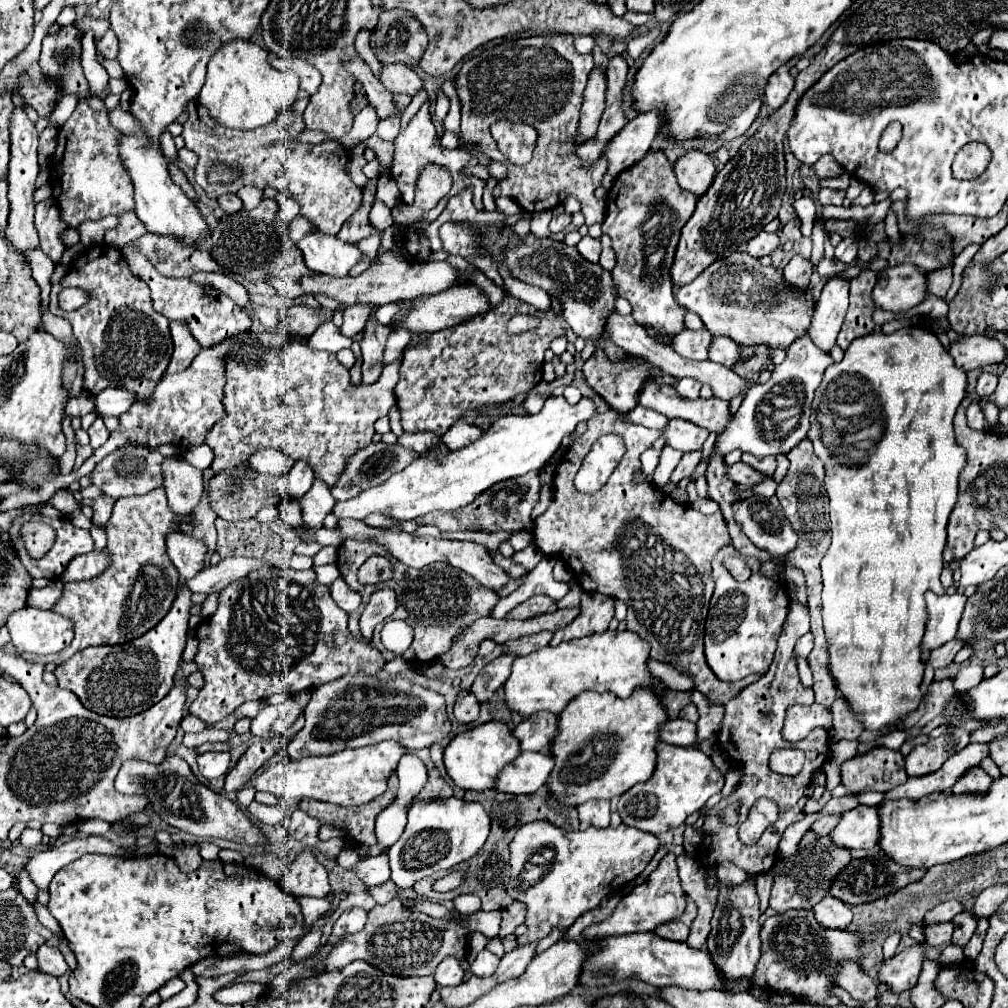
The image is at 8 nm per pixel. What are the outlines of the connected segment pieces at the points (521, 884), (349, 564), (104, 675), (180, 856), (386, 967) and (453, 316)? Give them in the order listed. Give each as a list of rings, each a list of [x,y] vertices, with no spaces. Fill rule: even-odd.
[[[547,821],[539,823],[527,823],[523,825],[515,839],[509,845],[511,851],[511,879],[507,885],[509,897],[515,901],[521,901],[525,905],[525,925],[527,933],[521,935],[519,943],[535,943],[543,937],[547,937],[553,929],[569,929],[583,913],[595,909],[603,897],[611,889],[617,889],[619,885],[635,879],[653,859],[653,855],[659,849],[659,839],[655,835],[647,835],[645,831],[635,831],[633,827],[619,825],[617,829],[607,827],[607,829],[587,829],[587,831],[563,831],[561,827],[555,827]],[[547,847],[555,851],[553,861],[549,863],[547,869]]]
[[[347,539],[347,543],[341,543],[339,547],[339,559],[337,559],[337,567],[341,571],[341,575],[345,577],[345,583],[349,589],[367,595],[367,591],[363,589],[363,585],[357,583],[357,569],[373,555],[379,555],[381,547],[375,547],[373,543],[367,541],[359,541],[355,543],[355,539]]]
[[[181,587],[171,611],[147,635],[123,645],[87,647],[75,653],[69,661],[55,669],[55,679],[61,689],[79,697],[83,707],[107,717],[131,717],[159,703],[173,687],[173,677],[185,649],[187,621],[191,609],[191,593]]]
[[[159,844],[158,847],[159,853],[175,858],[179,865],[179,869],[181,869],[183,873],[193,873],[193,871],[195,871],[195,869],[199,869],[199,865],[203,863],[203,859],[201,859],[201,855],[199,855],[197,845],[177,845],[168,847]]]
[[[391,899],[387,905],[375,905],[369,915],[367,915],[367,923],[361,931],[351,933],[351,935],[343,935],[335,947],[329,951],[327,957],[323,957],[313,969],[305,971],[303,975],[299,975],[297,979],[293,979],[293,983],[299,983],[303,979],[309,979],[313,975],[321,975],[325,971],[339,971],[345,965],[361,959],[367,961],[369,965],[381,969],[387,975],[397,975],[397,977],[425,977],[425,975],[433,975],[437,965],[445,959],[445,957],[455,957],[461,959],[461,965],[465,967],[465,971],[469,971],[467,965],[467,937],[472,931],[480,931],[488,938],[495,937],[499,933],[501,923],[501,911],[478,911],[473,913],[472,922],[469,917],[461,917],[459,919],[467,919],[467,921],[447,921],[447,919],[433,919],[427,917],[425,913],[417,913],[417,911],[409,911],[403,909],[399,899]]]
[[[459,285],[459,287],[451,287],[439,295],[431,295],[427,299],[417,299],[413,301],[413,307],[411,307],[411,313],[403,319],[401,327],[413,331],[415,335],[419,333],[435,333],[435,331],[441,331],[441,329],[447,329],[447,327],[455,327],[463,321],[469,321],[473,319],[475,315],[483,315],[491,309],[491,303],[485,295],[485,291],[477,285]]]

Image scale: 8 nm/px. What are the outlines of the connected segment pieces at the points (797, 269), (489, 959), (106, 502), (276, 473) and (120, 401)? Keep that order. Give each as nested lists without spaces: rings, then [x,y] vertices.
[[[795,255],[787,267],[783,269],[783,275],[787,279],[787,283],[795,285],[795,287],[807,287],[811,281],[811,273],[813,273],[813,265],[811,261],[801,261],[801,255]]]
[[[481,951],[477,959],[471,963],[471,973],[477,977],[491,977],[495,973],[495,967],[499,965],[499,957],[491,951]]]
[[[107,495],[89,501],[89,505],[93,507],[93,513],[95,513],[95,515],[93,515],[93,525],[97,525],[97,527],[101,527],[101,529],[107,527],[107,521],[109,521],[111,509],[113,509],[113,503],[115,503],[115,499],[111,499],[111,497],[107,497]]]
[[[259,451],[251,457],[251,467],[263,475],[273,475],[273,477],[281,477],[281,475],[289,475],[293,461],[283,455],[281,451]]]
[[[105,389],[101,391],[97,397],[95,397],[95,409],[101,413],[101,415],[113,415],[113,417],[119,417],[123,415],[131,403],[137,401],[137,395],[129,389]]]

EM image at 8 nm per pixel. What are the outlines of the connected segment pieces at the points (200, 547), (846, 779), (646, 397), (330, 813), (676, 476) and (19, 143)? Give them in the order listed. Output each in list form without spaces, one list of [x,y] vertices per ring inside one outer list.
[[[171,533],[167,537],[167,553],[185,581],[205,569],[207,545],[187,533]]]
[[[877,747],[869,753],[855,755],[841,765],[841,785],[845,785],[851,793],[885,793],[905,781],[907,773],[903,755],[887,747]]]
[[[647,383],[647,387],[643,387],[639,405],[655,409],[669,419],[683,419],[707,427],[715,433],[721,433],[727,427],[727,421],[731,421],[729,403],[715,397],[691,401],[681,397],[675,387],[655,387],[655,383]]]
[[[393,773],[389,777],[389,789],[371,803],[357,807],[357,809],[345,809],[335,807],[331,803],[321,801],[301,801],[301,809],[307,811],[311,817],[315,817],[321,825],[337,825],[337,829],[343,829],[347,833],[347,839],[353,845],[375,845],[375,817],[393,803],[397,797],[397,775]]]
[[[699,451],[685,453],[683,459],[681,459],[681,463],[675,467],[675,471],[673,471],[673,475],[671,475],[671,481],[673,481],[673,483],[679,483],[681,479],[689,477],[689,475],[695,471],[695,467],[699,465],[699,461],[701,461],[701,453],[699,453]]]
[[[15,109],[11,117],[11,159],[9,159],[9,201],[11,201],[11,213],[7,223],[7,239],[13,243],[13,247],[19,251],[23,261],[29,265],[29,253],[39,247],[39,237],[33,227],[33,191],[35,191],[35,179],[39,175],[39,163],[37,163],[37,129],[27,119],[25,111]]]

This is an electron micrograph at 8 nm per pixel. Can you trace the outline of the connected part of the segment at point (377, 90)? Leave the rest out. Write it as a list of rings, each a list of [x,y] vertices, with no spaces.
[[[357,57],[353,61],[347,61],[345,67],[347,67],[347,71],[353,71],[357,81],[363,85],[363,89],[367,93],[367,99],[369,99],[369,105],[375,107],[379,119],[387,119],[393,113],[397,113],[397,109],[393,105],[393,93],[389,93],[381,85],[381,81],[371,73],[371,69],[365,65],[363,59]]]

